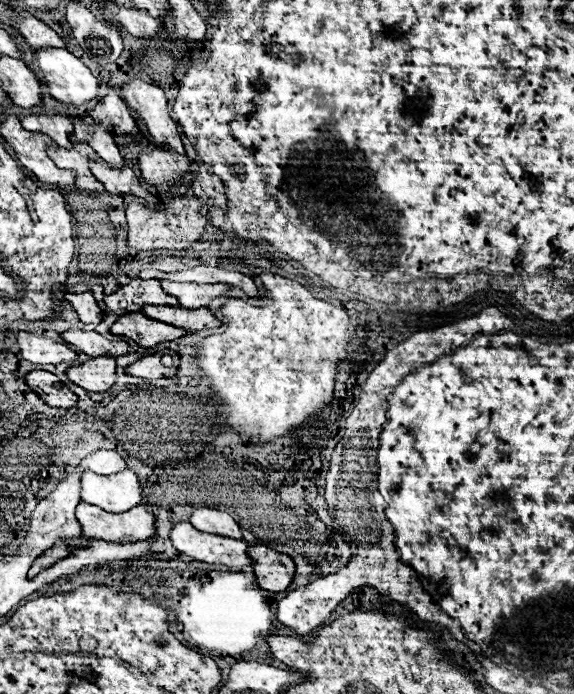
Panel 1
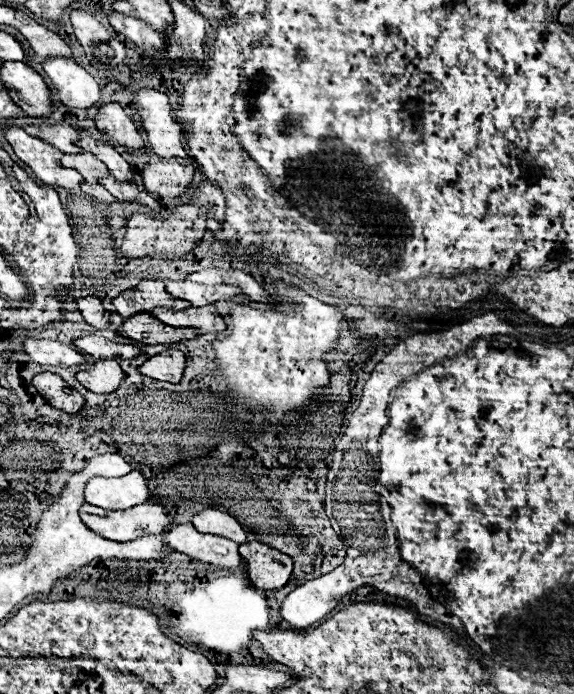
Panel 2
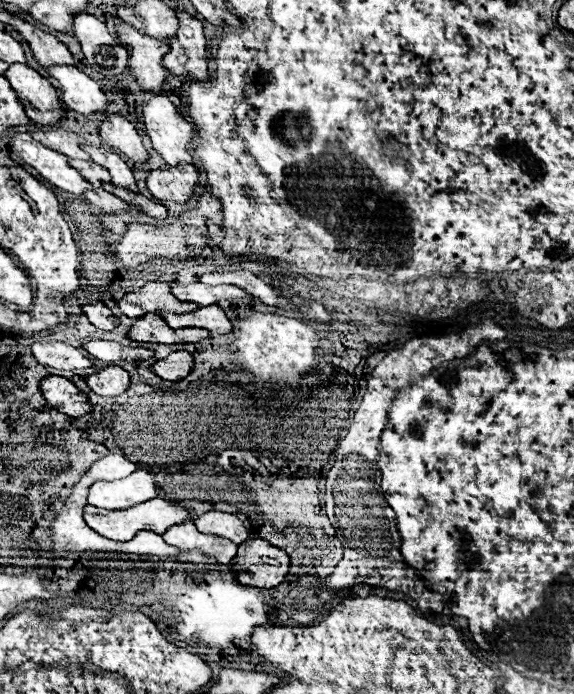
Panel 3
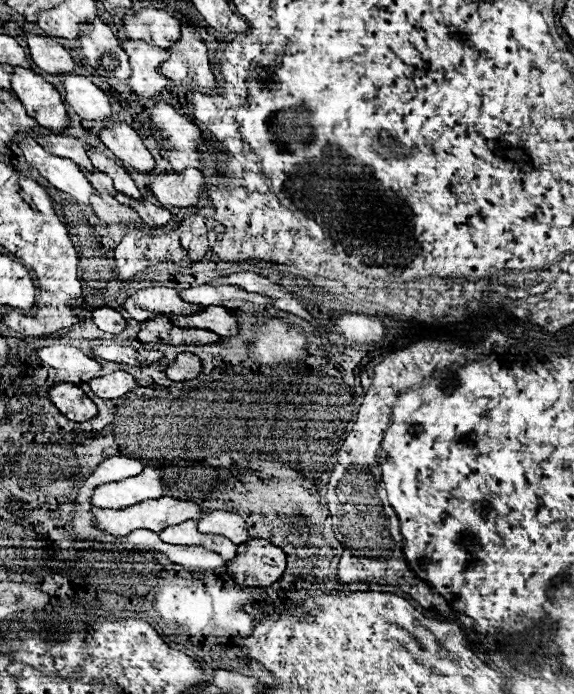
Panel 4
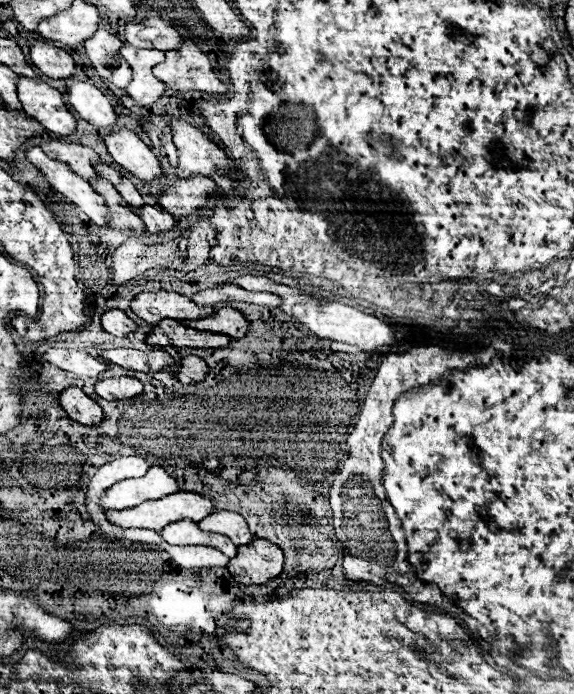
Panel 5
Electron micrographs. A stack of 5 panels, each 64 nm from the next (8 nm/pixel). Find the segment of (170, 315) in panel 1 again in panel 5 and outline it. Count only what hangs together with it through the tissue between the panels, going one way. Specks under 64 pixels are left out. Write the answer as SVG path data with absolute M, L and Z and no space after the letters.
M218 308L214 314L198 320L180 320L182 326L226 334L230 338L242 338L248 332L248 320L234 308Z

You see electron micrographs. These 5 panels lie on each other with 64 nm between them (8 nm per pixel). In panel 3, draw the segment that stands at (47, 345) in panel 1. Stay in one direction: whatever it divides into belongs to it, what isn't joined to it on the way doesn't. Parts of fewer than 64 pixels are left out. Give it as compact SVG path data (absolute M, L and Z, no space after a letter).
M34 342L32 346L34 358L42 366L52 366L60 370L74 370L74 368L90 368L92 362L80 354L78 348L66 342Z

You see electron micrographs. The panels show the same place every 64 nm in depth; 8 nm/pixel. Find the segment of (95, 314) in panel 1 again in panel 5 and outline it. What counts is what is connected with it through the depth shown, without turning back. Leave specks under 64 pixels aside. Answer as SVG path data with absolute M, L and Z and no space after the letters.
M110 308L100 316L100 324L106 332L110 332L112 336L128 336L130 332L136 332L136 322L132 322L122 310Z

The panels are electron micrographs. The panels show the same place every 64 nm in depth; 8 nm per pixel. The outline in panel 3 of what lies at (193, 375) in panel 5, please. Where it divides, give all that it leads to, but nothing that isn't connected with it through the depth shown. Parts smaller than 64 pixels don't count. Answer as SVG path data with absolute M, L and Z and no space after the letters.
M178 350L178 352L170 352L164 360L158 360L150 366L150 370L162 378L162 380L170 380L170 382L178 382L182 380L190 368L192 368L192 354Z

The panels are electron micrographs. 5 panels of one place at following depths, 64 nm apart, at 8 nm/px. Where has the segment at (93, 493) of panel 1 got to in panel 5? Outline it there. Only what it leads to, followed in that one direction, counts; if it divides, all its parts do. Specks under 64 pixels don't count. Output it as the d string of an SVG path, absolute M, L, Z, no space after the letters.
M152 466L142 478L126 478L122 482L116 482L112 488L108 488L100 496L100 506L104 510L134 508L144 500L156 500L172 492L178 492L176 480L172 480L164 468Z

